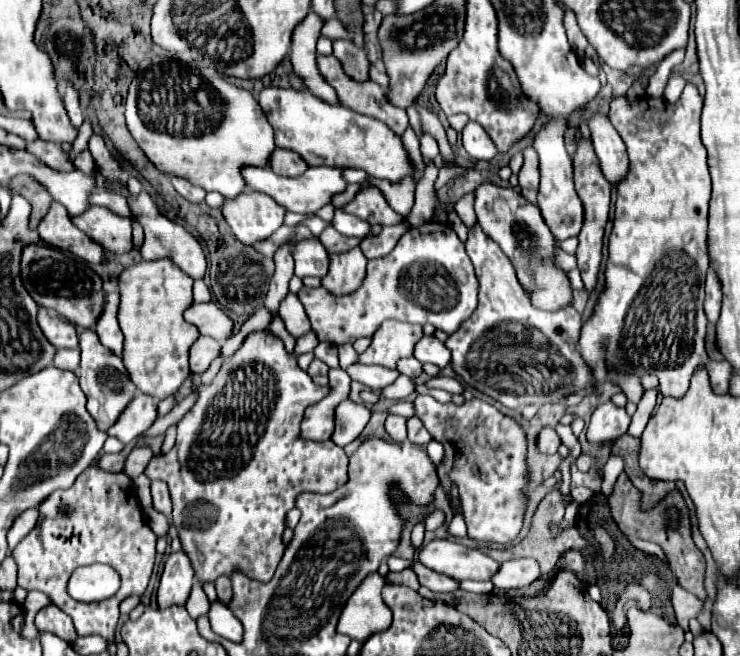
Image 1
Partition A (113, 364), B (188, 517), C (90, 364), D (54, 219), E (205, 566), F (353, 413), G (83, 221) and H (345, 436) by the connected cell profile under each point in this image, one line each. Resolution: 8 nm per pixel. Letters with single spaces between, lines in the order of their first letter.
A C
B E
D
F H
G

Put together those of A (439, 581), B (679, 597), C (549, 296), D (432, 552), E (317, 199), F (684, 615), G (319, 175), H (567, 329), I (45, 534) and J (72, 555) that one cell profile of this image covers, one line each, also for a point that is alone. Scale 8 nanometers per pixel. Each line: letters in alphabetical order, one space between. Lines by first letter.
A
B F
C
D
E G
H
I J

